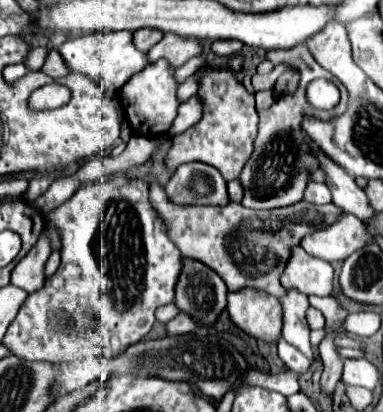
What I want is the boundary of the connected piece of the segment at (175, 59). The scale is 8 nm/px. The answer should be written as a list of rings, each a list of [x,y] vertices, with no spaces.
[[[166,33],[162,37],[162,41],[156,43],[156,47],[152,47],[152,51],[148,51],[148,59],[150,59],[150,63],[154,63],[156,59],[164,57],[174,67],[180,67],[190,57],[200,55],[200,53],[202,53],[202,45],[198,39],[184,39],[184,37]]]

